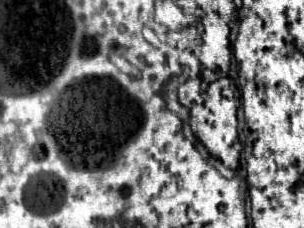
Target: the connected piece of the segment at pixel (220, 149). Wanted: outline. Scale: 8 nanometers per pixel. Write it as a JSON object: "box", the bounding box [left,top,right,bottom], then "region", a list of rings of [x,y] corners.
{"box":[204,76,242,169],"region":[[[228,76],[211,84],[204,95],[204,101],[212,107],[206,125],[204,147],[210,157],[220,159],[226,167],[238,169],[242,145],[239,140],[239,91]]]}

